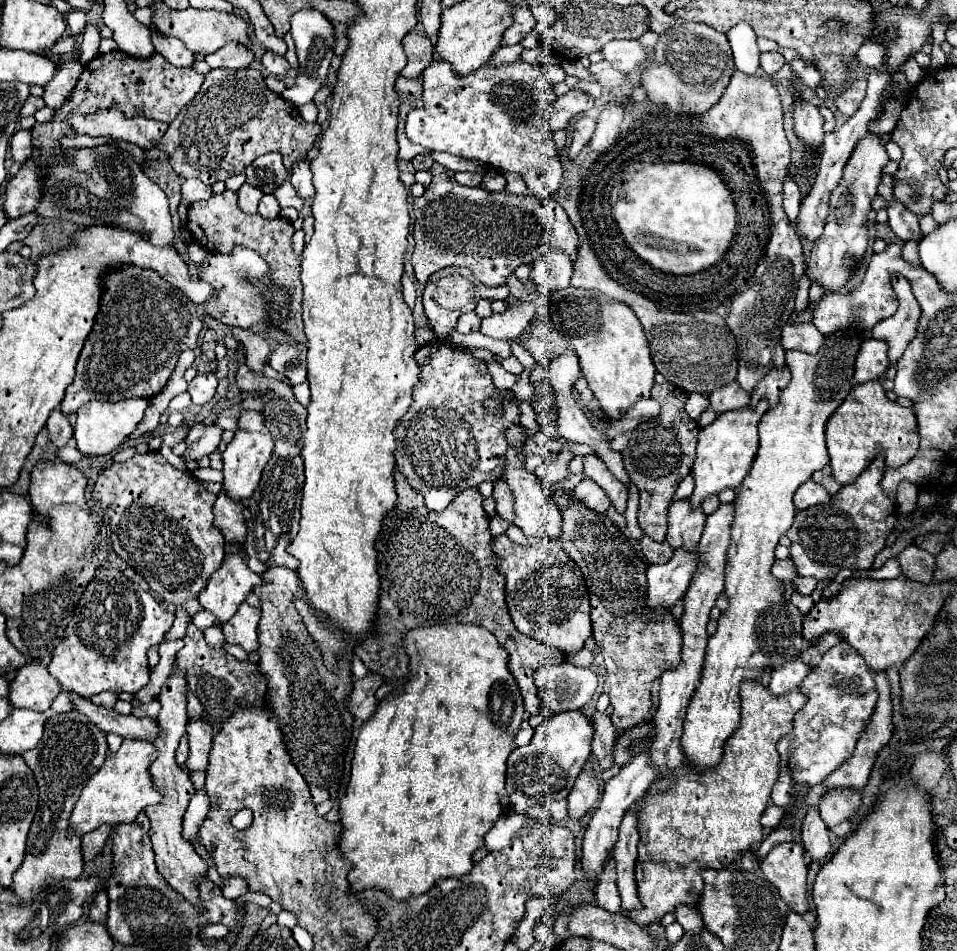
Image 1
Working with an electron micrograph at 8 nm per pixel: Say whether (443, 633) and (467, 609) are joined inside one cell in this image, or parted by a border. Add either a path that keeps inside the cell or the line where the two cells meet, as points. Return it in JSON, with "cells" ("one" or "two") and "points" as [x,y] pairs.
{"cells":"two","points":[[404,639],[404,636],[412,628],[438,625],[441,622],[475,624],[489,630],[496,637]]}

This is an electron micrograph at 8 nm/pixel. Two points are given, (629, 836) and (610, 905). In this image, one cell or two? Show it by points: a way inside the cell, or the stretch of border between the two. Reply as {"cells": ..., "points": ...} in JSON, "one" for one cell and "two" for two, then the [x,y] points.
{"cells":"two","points":[[615,847],[614,860],[615,871],[617,872],[616,882],[617,889],[621,898],[621,911]]}

